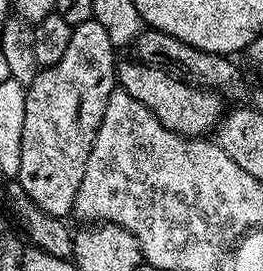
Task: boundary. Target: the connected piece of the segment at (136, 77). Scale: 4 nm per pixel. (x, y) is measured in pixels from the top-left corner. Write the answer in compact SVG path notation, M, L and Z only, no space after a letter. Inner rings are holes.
M130 61L131 63L120 62L117 67L117 83L133 101L141 101L161 125L167 129L188 137L207 137L218 128L224 114L225 102L222 94L205 91L202 86L187 83L184 79L173 77L165 73L165 69L157 69L148 63Z

